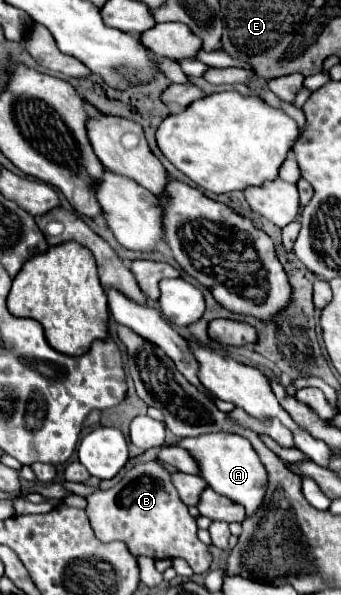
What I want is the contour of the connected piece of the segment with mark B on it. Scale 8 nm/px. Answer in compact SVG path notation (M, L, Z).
M156 462L138 464L110 490L86 496L86 514L98 540L120 540L136 558L184 558L196 574L208 570L212 556L196 536L196 522L170 482L170 474Z

